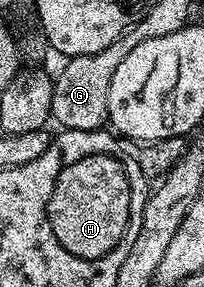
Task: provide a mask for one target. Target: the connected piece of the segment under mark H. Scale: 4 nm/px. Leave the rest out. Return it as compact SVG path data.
M91 154L64 167L48 199L48 221L63 249L83 260L101 259L119 243L130 217L133 188L117 158Z

